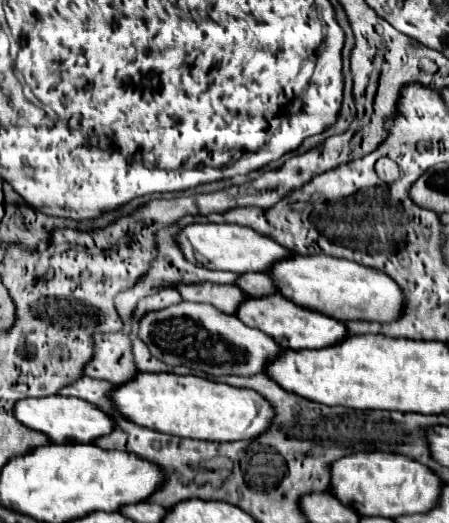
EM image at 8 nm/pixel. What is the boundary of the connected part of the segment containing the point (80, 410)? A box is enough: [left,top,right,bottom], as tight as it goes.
[16,396,114,444]

